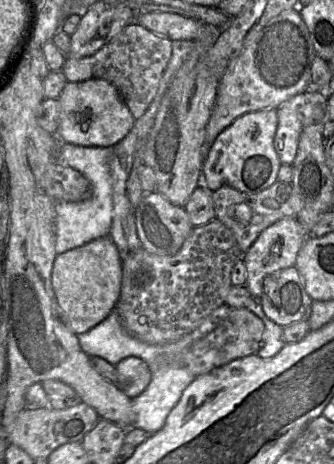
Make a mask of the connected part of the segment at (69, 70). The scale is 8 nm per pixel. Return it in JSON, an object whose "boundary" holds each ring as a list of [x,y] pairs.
{"boundary":[[[134,21],[127,24],[91,56],[67,57],[62,71],[67,82],[81,82],[93,78],[109,81],[119,90],[133,118],[137,119],[144,114],[153,101],[171,55],[171,40]]]}

